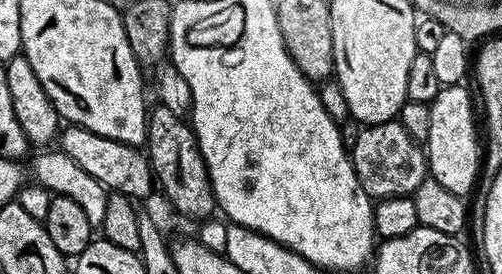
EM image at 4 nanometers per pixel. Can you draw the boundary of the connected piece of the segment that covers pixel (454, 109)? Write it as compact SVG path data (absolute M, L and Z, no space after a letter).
M465 85L444 86L430 103L432 112L432 128L428 128L428 136L424 143L429 177L435 178L448 192L456 192L463 196L475 193L474 185L480 174L480 130L474 127L474 106L470 103L470 94Z

